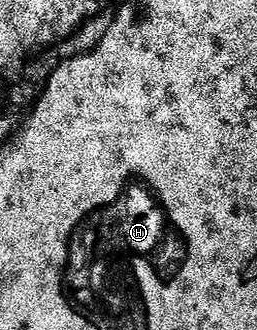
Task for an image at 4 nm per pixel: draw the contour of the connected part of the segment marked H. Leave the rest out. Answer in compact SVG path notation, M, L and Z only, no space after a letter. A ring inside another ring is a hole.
M129 173L125 185L117 189L117 197L109 205L101 205L97 213L89 213L89 229L85 229L85 221L77 221L77 233L73 237L81 237L81 253L89 253L89 233L93 233L93 249L101 249L101 261L93 261L93 265L113 265L113 269L117 265L133 265L133 261L153 261L157 269L189 265L189 241L181 233L181 225L169 217L168 207L151 203L147 179L141 173ZM139 185L144 187L135 189Z

